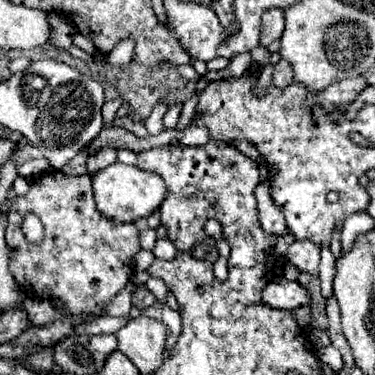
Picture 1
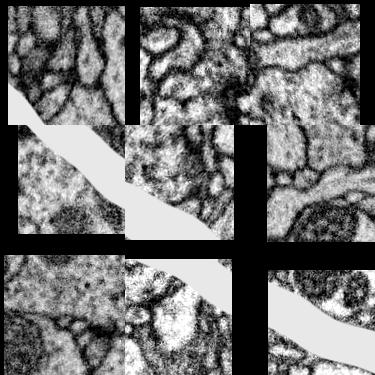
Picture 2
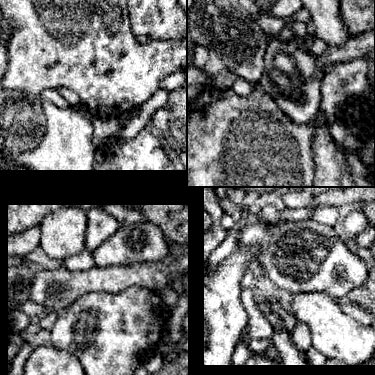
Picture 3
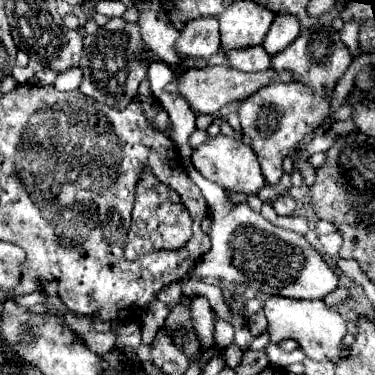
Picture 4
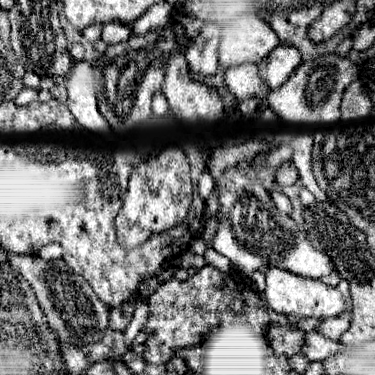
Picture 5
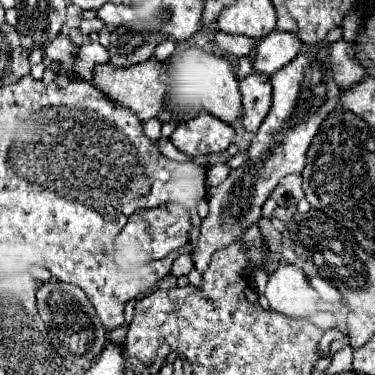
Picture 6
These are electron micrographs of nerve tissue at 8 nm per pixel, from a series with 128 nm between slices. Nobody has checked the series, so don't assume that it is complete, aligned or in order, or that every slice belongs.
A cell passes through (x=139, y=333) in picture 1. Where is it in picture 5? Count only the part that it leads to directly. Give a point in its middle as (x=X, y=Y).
(x=249, y=39)

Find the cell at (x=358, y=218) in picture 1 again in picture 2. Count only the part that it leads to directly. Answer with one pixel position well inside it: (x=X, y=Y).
(x=51, y=103)

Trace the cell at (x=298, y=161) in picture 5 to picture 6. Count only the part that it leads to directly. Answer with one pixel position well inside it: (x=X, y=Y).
(x=304, y=94)

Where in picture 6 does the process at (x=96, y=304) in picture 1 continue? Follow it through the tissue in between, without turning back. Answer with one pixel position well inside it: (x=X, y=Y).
(x=257, y=91)

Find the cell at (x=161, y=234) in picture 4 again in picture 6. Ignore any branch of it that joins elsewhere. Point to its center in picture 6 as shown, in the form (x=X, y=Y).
(x=153, y=234)

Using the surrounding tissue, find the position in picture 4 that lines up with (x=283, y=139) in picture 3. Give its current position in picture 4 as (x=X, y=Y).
(x=97, y=141)

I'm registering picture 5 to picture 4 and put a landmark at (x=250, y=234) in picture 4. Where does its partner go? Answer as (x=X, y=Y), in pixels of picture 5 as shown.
(x=250, y=211)

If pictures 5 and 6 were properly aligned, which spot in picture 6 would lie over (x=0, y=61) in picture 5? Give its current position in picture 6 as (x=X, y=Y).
(x=0, y=43)

